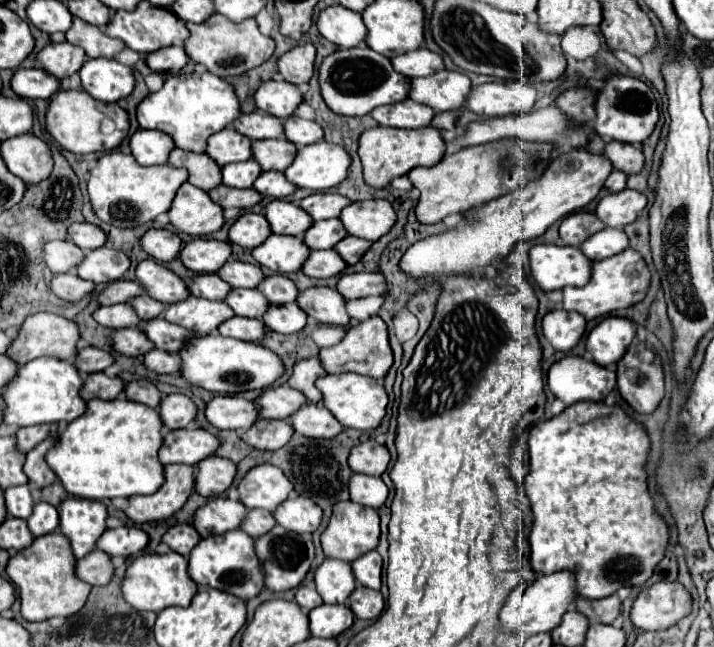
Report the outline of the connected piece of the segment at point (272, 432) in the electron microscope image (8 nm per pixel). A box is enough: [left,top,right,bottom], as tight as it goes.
[242,419,294,451]

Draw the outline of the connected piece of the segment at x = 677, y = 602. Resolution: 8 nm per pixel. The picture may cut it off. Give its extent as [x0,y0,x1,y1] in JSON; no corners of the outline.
[630,581,692,631]

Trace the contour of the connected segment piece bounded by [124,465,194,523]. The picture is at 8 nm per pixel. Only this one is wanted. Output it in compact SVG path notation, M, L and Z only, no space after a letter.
M166 465L166 481L154 495L134 495L124 511L134 523L172 517L194 491L194 467Z

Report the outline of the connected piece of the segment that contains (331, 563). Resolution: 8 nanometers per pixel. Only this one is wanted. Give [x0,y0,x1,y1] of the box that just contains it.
[314,559,356,603]

